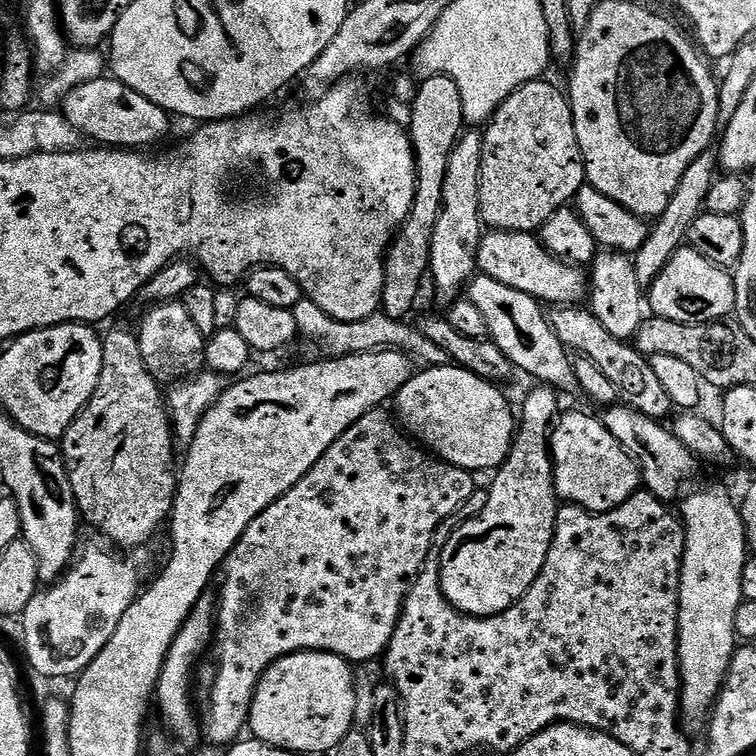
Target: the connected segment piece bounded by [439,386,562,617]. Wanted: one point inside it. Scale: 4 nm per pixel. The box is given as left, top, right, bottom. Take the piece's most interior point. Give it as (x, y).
(488, 564)

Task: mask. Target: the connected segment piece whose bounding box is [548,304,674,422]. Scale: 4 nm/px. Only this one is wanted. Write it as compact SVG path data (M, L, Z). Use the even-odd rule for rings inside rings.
M580 304L556 306L548 312L548 320L552 324L554 334L558 334L558 338L563 342L565 348L575 353L577 357L594 362L594 366L598 366L598 370L602 370L602 374L606 374L606 378L610 378L610 382L614 382L614 390L627 407L646 414L651 420L661 422L667 421L673 415L672 399L670 394L666 394L662 381L654 375L654 366L651 359L643 356L629 341L620 340L614 334L610 334L606 330L606 326L602 326L602 322L598 322L598 318L594 318L591 307L581 306Z

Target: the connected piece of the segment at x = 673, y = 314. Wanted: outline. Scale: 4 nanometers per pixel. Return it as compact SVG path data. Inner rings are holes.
M690 246L679 248L670 262L647 289L646 304L651 315L687 324L720 322L733 315L736 306L736 281L727 268L719 268Z

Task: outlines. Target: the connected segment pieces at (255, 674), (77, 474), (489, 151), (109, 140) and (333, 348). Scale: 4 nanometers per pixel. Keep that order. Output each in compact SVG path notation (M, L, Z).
M384 410L368 412L362 418L358 418L358 422L354 422L354 426L344 431L342 438L338 438L334 446L330 446L330 450L322 454L322 458L318 458L314 467L285 496L278 498L266 510L262 510L262 514L258 514L258 518L254 518L254 522L246 526L246 534L242 534L234 550L224 559L222 565L224 581L220 584L214 625L214 647L211 649L216 669L212 672L208 693L204 696L204 708L202 704L202 736L205 741L208 739L212 744L231 746L241 739L243 732L240 731L245 731L258 682L264 671L278 658L288 656L291 652L332 652L336 656L343 656L353 665L360 666L365 662L372 662L368 660L374 659L375 656L376 659L383 657L400 621L400 611L404 608L404 600L412 589L413 582L418 578L425 558L429 552L433 551L432 539L435 538L440 523L450 519L456 511L459 513L464 503L470 498L470 494L478 491L477 477L473 473L453 464L446 464L443 460L429 454L405 435L401 425L393 417L392 420L384 413Z
M112 328L103 333L102 339L104 365L98 386L90 402L62 437L62 451L70 486L74 490L76 510L83 523L93 524L105 536L101 536L105 541L124 550L136 550L132 548L142 547L159 530L160 523L171 517L178 483L177 469L172 469L172 463L178 460L177 445L161 381L153 376L142 358L139 335L133 329L131 332L128 328Z
M547 79L531 80L521 86L488 121L483 129L484 145L482 146L482 178L480 179L480 218L489 229L501 232L530 232L539 233L540 227L549 220L559 208L565 207L569 202L575 201L576 193L585 187L584 159L578 146L578 134L574 134L574 118L572 117L571 103L563 91L560 92L552 84L547 84Z
M107 75L70 90L63 98L62 114L83 137L92 139L89 141L121 150L140 150L143 144L158 143L167 134L170 121L169 113L150 98L142 98L138 90L130 90L130 86Z
M302 299L298 302L298 306L294 306L291 308L292 313L294 314L294 322L296 323L296 331L299 333L301 337L306 336L313 340L314 343L317 344L318 347L321 348L321 353L327 354L329 357L335 358L338 356L349 356L350 354L366 354L367 352L377 352L380 348L394 348L397 352L406 352L409 353L415 361L417 365L420 364L428 364L427 367L429 369L433 368L442 368L442 367L449 367L452 364L452 358L446 350L442 350L438 346L434 346L434 342L430 342L430 338L426 338L422 333L420 333L419 327L413 326L412 328L408 325L409 321L407 319L403 320L395 320L394 318L390 318L389 316L384 315L383 311L377 310L374 314L370 314L366 318L358 318L357 320L339 320L338 318L330 318L330 314L326 314L326 310L322 310L322 306L318 306L318 302L314 302L310 299Z

